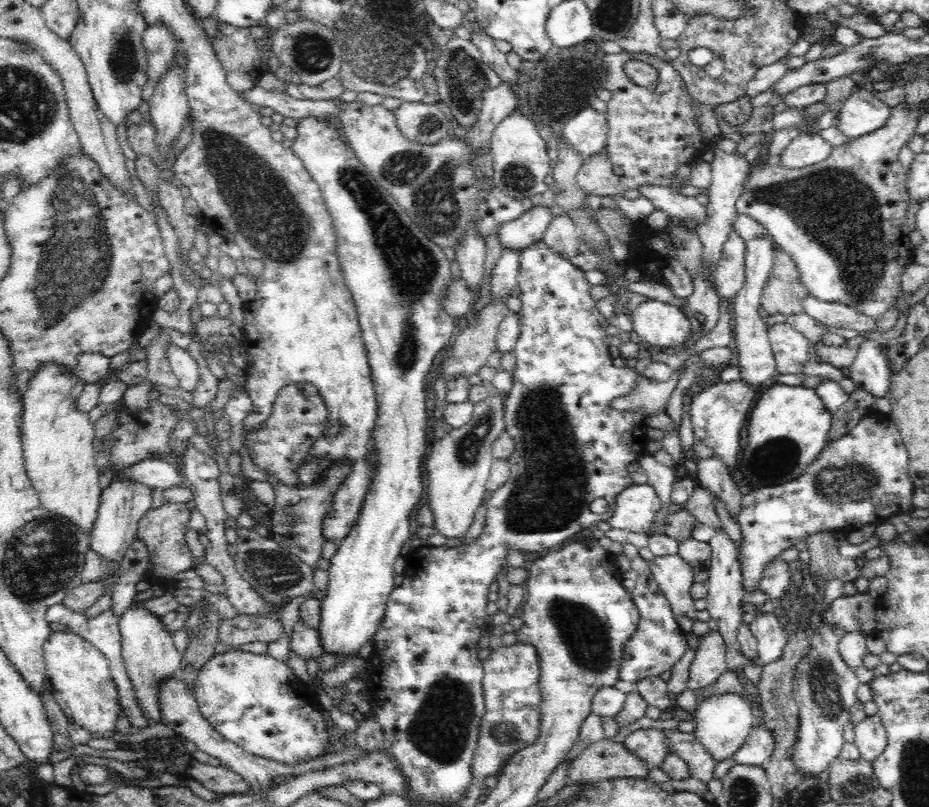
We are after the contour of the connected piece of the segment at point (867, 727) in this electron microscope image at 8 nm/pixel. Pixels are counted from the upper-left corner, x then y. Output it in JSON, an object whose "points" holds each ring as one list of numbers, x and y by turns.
{"points":[[878,713,867,716,854,726,855,741,861,758,868,762,874,761,888,746,885,726]]}

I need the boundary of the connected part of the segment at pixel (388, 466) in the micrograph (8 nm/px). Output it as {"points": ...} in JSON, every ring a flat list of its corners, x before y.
{"points":[[304,116,302,120,298,119,297,122,298,136,293,140,292,146,295,154,302,160,307,172,311,175,311,178,319,184,320,191,325,199,326,207,328,208,332,221,334,221,334,227,336,227,336,254,340,259,341,271,345,277,345,284,348,290,352,293,354,303,356,303,356,312,358,315,358,324,362,331,362,340,364,341,364,347,366,347,366,355,368,355,368,362,370,363,370,370,372,375,372,383,374,383,374,391,376,391,377,418,376,426,372,428,372,438,370,438,369,456,376,455,374,460,374,476,372,476,372,484,368,488,368,494,364,496,364,502,362,508,360,508,360,514,356,518,356,524,353,524,352,530,348,533,347,537,344,537,340,541,340,548,336,551,336,554,330,559,329,566,329,583,328,589,321,595,321,620,320,625,317,627,320,631,320,641,322,641,322,647,324,647,324,653,330,655,338,655,342,657,360,655,360,649,366,642,368,642,375,634,382,618,385,616,387,602,394,588,394,574,393,566,396,558,400,555,400,548,406,540,414,533,413,517,414,512,418,508,418,504,422,498,426,495,426,485,424,483,424,464,426,455,426,428,428,428,428,414,426,414,426,396,424,395,424,386,426,386,426,374,432,364,434,364,434,356,442,350,442,348,449,348,452,334,454,334,454,318,450,316,443,308,443,302,448,294,449,286,452,284,451,274,451,262,452,253,438,246,438,244,432,242,425,234,419,229,419,226,411,219,411,217,401,208,392,197,388,195,388,192,384,190,380,185,376,183,372,174,368,172,368,169,364,167,358,161,358,158,354,156,353,152,347,142,344,140,342,131,338,131,328,120,319,120,319,118,312,118,311,116]]}

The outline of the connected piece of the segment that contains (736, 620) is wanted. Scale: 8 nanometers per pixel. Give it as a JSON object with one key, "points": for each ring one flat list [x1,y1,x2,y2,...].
{"points":[[722,526,715,531,715,535,709,543,711,546,711,565,709,568,709,584,707,584,709,592,706,595,707,610,710,617,718,623,720,635,726,642,727,669,737,673,739,669,744,670,747,664,746,659,742,657,742,648,737,638,739,627,742,624,743,611,741,605,742,596,745,593,742,586,740,563,738,563,738,551,736,551,736,543,730,539,728,531]]}

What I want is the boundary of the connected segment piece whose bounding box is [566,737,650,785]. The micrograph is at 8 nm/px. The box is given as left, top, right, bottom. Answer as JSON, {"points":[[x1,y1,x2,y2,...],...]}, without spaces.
{"points":[[602,738,598,740,596,745,591,745,586,748,576,757,568,768,568,774,566,776,566,782,569,785,576,784,576,782,600,782,604,780,612,780,617,777,628,778,646,778,650,770,646,767,646,763,640,761,638,757,634,757,624,744,617,744,611,741,610,738]]}

